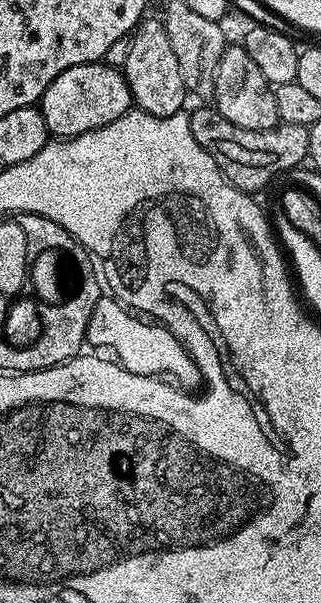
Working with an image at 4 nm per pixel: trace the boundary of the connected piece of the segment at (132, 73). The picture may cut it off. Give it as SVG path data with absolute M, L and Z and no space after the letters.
M145 16L130 36L130 55L122 66L122 72L130 87L133 106L155 117L169 117L181 112L185 108L186 90L178 59L174 56L174 46L170 43L170 35L166 35L163 20L159 16Z

